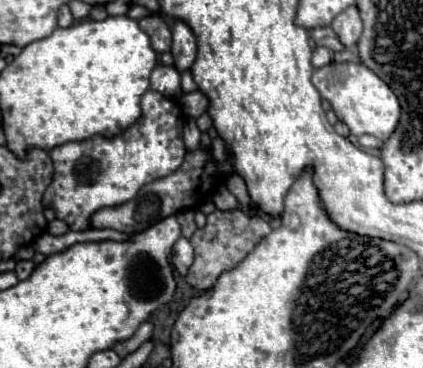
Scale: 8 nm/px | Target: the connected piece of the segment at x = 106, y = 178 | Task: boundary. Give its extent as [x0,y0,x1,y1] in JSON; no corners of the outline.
[43,89,187,229]

